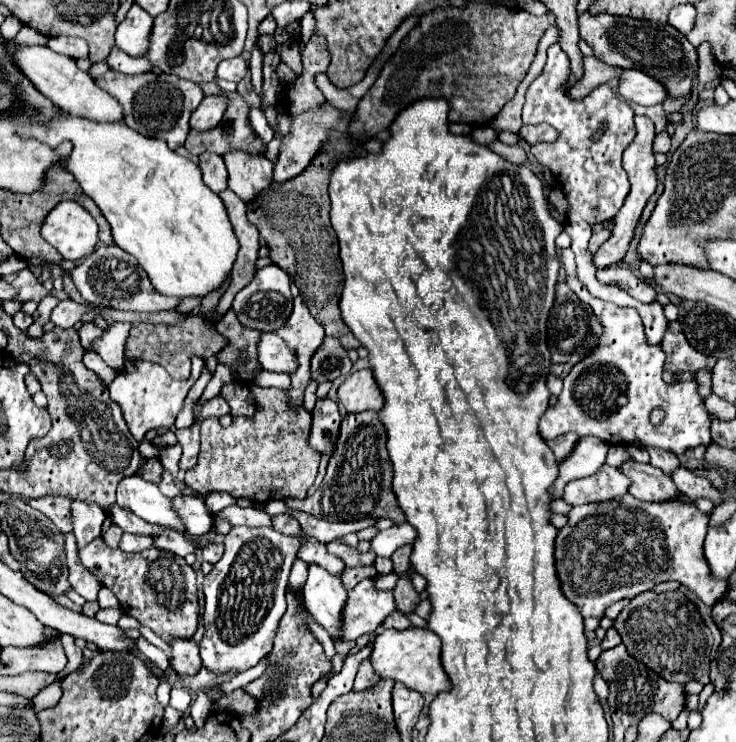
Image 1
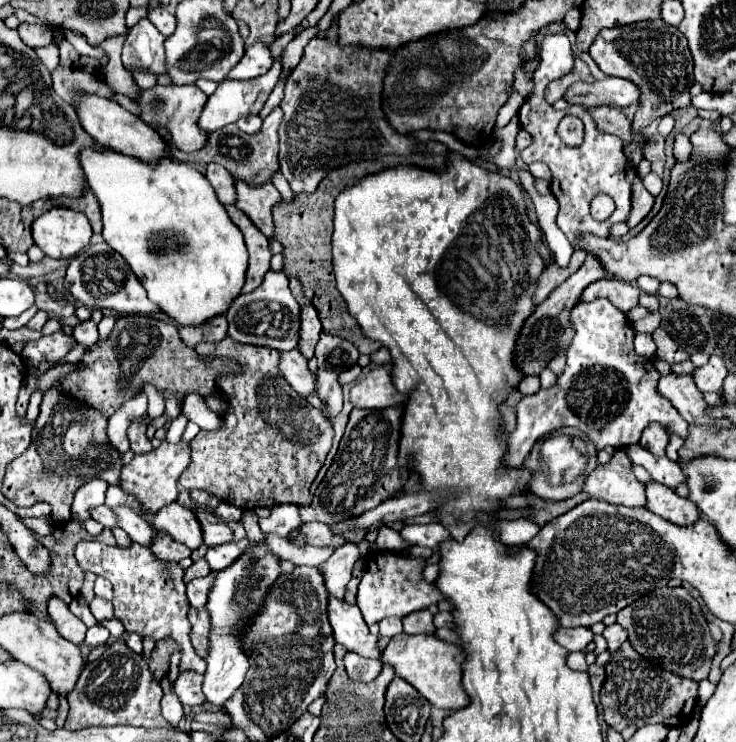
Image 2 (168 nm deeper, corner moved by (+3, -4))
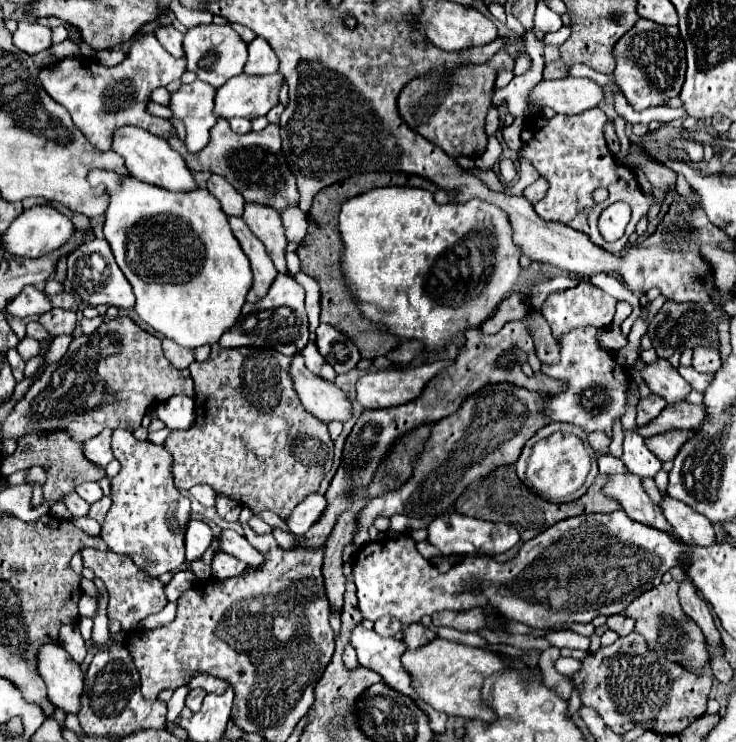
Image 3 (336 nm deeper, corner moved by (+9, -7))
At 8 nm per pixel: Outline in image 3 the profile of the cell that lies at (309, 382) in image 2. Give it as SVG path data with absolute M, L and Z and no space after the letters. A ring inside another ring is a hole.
M298 353L292 357L290 365L290 379L294 383L294 391L298 393L300 403L306 411L310 411L320 421L328 423L332 419L346 421L350 417L350 401L344 391L336 385L326 383L318 375L312 375L306 365L304 357Z

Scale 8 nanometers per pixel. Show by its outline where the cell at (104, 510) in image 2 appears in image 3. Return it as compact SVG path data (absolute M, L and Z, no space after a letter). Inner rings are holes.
M70 493L70 495L66 495L66 499L60 499L60 501L66 503L68 511L70 511L74 517L86 517L86 515L88 515L90 505L88 505L84 499L80 499L76 493Z

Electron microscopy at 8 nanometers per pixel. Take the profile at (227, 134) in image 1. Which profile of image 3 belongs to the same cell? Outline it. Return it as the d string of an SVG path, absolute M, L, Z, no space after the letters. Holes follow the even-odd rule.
M222 119L212 127L210 137L212 137L210 145L206 145L204 151L194 153L194 155L190 155L184 149L184 143L180 141L176 131L166 141L174 151L182 155L190 171L210 171L210 173L218 173L226 177L246 201L264 203L264 205L274 207L276 211L284 211L286 207L292 207L298 203L298 189L294 185L294 175L290 175L290 169L286 167L286 159L280 149L280 133L278 133L276 123L270 123L262 131L238 135L230 129L228 121Z

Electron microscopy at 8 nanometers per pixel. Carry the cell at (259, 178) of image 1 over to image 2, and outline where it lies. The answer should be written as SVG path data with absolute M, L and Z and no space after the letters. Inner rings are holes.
M236 182L238 202L236 206L248 214L248 218L258 226L258 230L272 240L274 238L274 222L272 222L272 208L282 202L280 192L274 184L264 186L248 186L244 182Z

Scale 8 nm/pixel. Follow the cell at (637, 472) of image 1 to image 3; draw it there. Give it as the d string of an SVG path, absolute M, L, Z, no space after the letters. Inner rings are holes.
M664 495L658 507L670 523L672 533L678 535L678 539L682 539L684 543L710 545L716 539L712 523L704 515L690 509L686 503L680 503L678 499Z

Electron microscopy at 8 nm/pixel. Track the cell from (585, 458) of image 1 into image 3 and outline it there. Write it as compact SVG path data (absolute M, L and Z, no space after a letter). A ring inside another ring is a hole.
M602 455L598 459L598 467L600 467L600 473L604 475L610 475L610 473L616 473L616 471L624 471L624 463L620 459L614 459L612 455Z

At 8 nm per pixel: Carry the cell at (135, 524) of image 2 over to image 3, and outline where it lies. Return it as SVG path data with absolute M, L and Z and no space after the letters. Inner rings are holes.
M102 497L98 503L92 503L92 505L90 505L88 517L92 517L92 519L98 521L98 523L104 523L104 517L106 517L110 505L112 505L112 501L110 501L108 497Z

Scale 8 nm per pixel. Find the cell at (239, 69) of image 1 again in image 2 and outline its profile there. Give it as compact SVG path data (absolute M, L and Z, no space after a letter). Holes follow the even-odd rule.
M256 42L256 44L246 48L244 58L228 74L228 78L232 78L232 80L250 80L250 78L256 78L260 74L266 74L272 68L272 62L274 62L274 58L270 54L270 48L260 44L260 42Z

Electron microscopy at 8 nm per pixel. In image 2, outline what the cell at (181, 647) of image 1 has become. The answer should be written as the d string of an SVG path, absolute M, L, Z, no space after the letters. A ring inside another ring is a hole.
M182 672L178 676L178 680L174 682L174 690L182 704L200 706L206 702L206 698L202 694L202 680L204 680L204 676L198 672Z

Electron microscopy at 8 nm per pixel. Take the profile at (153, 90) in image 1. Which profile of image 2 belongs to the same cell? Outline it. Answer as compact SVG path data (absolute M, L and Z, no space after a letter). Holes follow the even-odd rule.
M158 84L152 90L142 90L142 96L136 102L142 108L140 118L146 124L150 124L152 128L156 128L156 126L168 128L174 144L182 152L196 152L196 150L204 148L204 144L208 144L208 132L200 130L200 126L198 126L198 118L200 118L200 112L204 110L206 100L208 100L208 96L194 84L188 84L188 86L176 86L176 84L160 86Z

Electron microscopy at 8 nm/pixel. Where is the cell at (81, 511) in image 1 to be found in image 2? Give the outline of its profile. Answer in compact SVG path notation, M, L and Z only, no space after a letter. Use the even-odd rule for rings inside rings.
M88 480L86 484L82 484L76 494L74 494L74 504L72 510L76 514L76 518L72 518L72 522L82 522L88 520L88 508L96 508L100 504L104 504L104 494L106 494L108 484L104 484L104 480Z

